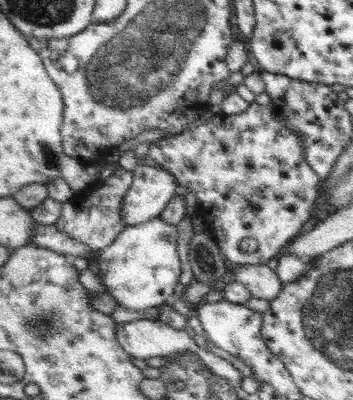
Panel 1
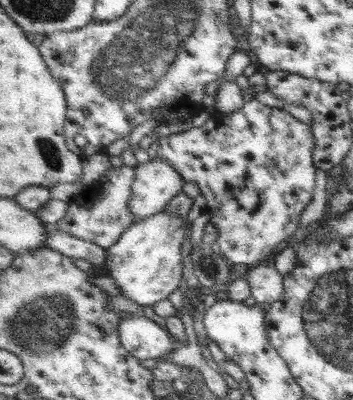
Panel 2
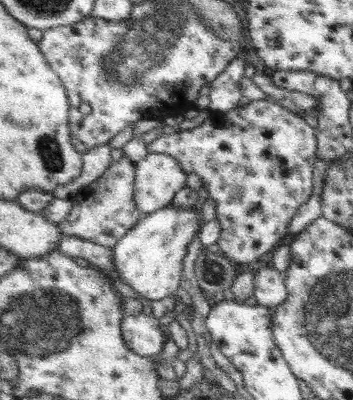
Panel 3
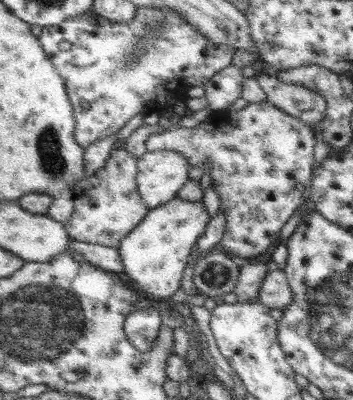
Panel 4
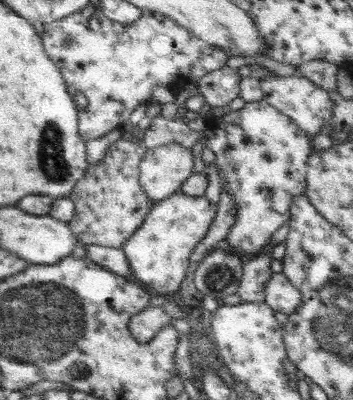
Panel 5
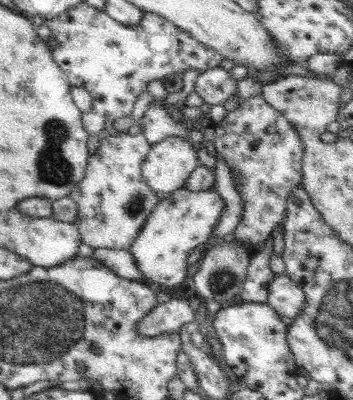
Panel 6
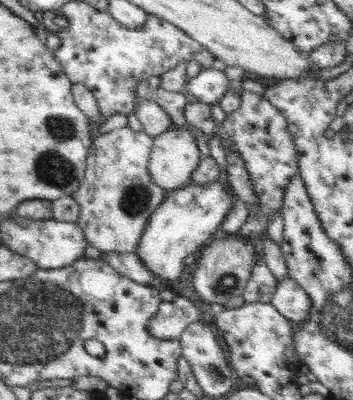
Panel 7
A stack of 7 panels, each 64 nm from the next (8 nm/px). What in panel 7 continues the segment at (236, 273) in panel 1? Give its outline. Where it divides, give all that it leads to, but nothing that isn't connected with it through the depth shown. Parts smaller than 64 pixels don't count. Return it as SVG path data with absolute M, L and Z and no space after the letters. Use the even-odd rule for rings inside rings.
M287 278L283 282L279 282L277 292L271 300L271 304L285 314L289 320L293 322L305 322L311 316L313 310L313 300L311 294L307 294L295 280Z

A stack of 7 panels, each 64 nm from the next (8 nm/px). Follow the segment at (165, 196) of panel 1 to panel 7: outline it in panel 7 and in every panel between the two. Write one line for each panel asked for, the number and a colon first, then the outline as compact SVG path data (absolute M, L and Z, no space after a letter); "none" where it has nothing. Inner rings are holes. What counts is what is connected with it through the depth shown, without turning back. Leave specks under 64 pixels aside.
2: M151 158L149 164L139 164L133 188L135 194L131 196L135 220L141 222L167 212L167 206L181 194L183 186L183 176L165 158Z
3: M149 154L137 164L137 174L135 200L139 200L139 210L145 218L169 208L175 202L175 196L187 184L183 164L169 154Z
4: M147 152L139 160L139 192L147 208L157 210L175 200L183 186L187 186L189 172L191 160L179 152Z
5: M179 144L161 146L159 150L149 150L141 166L141 184L151 196L153 204L159 204L185 186L193 176L195 156L193 150L187 150Z
6: M167 138L165 142L155 144L147 156L143 176L147 176L147 186L165 198L183 190L199 166L201 164L191 140Z
7: M175 124L161 138L155 138L155 150L151 154L151 178L155 180L157 186L163 186L167 192L173 192L193 184L195 172L199 170L201 162L203 156L197 146L197 138L191 134L191 130L185 130L183 126Z

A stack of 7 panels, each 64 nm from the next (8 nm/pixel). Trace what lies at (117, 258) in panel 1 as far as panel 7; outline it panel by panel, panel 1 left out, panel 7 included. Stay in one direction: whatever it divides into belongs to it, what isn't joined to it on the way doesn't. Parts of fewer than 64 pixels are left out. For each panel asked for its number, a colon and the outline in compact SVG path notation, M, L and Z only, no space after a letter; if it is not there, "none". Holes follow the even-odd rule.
2: M161 212L153 218L135 222L119 242L109 248L109 258L105 264L105 274L115 280L123 296L137 302L141 308L151 308L153 304L169 298L183 280L183 242L187 238L187 226L183 216L169 216Z
3: M173 204L165 210L149 214L113 248L115 262L119 266L115 276L147 300L163 300L167 296L175 296L175 290L181 288L183 280L181 276L187 244L191 244L191 240L199 234L199 228L203 226L201 220L201 212L195 212L195 208L175 208Z
4: M175 198L169 204L151 210L143 224L139 224L131 234L127 234L127 238L119 246L127 268L123 278L129 280L137 290L147 294L149 298L165 300L173 296L181 288L191 248L205 232L209 220L211 216L205 210L203 202L187 202L181 198Z
5: M177 192L175 196L155 204L155 210L143 222L143 228L123 246L127 258L131 262L131 270L135 272L135 282L149 288L157 296L175 298L181 282L185 282L191 254L195 246L205 238L209 224L215 220L217 206L213 206L205 196L185 196L185 192Z
6: M177 190L175 194L169 194L159 202L155 208L155 214L147 220L147 226L139 234L137 242L131 246L131 254L135 254L135 260L139 262L139 270L149 280L151 286L179 294L183 280L187 278L187 258L197 246L209 246L211 244L211 232L215 230L221 214L223 214L225 202L217 192L211 190Z
7: M219 180L205 186L191 184L169 192L167 202L163 202L163 206L151 216L151 224L147 226L137 250L137 254L147 264L147 270L169 284L179 280L185 270L183 260L191 254L199 256L211 240L221 236L221 222L225 222L233 208L233 196L235 194L229 194Z

